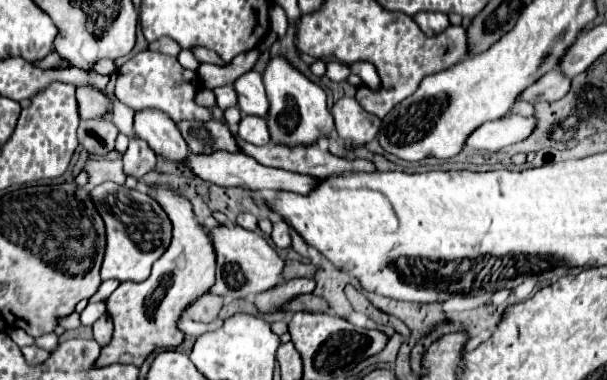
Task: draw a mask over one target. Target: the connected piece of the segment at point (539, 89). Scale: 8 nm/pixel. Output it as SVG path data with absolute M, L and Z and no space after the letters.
M559 68L547 72L543 78L539 78L539 82L535 82L535 86L529 86L523 94L521 100L559 100L563 98L567 92L571 90L571 78L565 76Z

